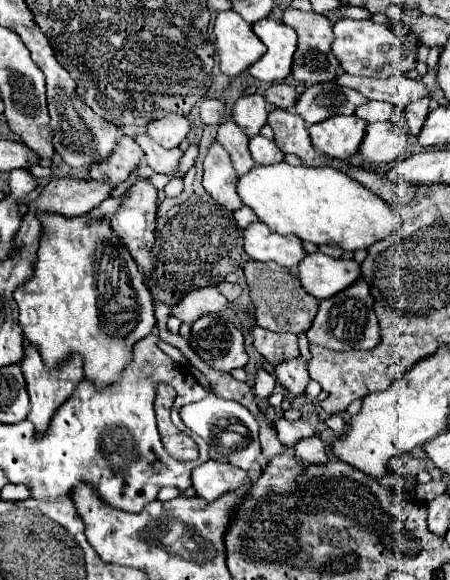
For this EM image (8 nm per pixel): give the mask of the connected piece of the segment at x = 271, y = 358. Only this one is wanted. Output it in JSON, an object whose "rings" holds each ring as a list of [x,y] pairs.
{"rings":[[[256,326],[252,334],[254,334],[254,348],[272,366],[278,366],[280,362],[298,356],[296,334],[276,334],[276,332],[268,332],[260,326]]]}

